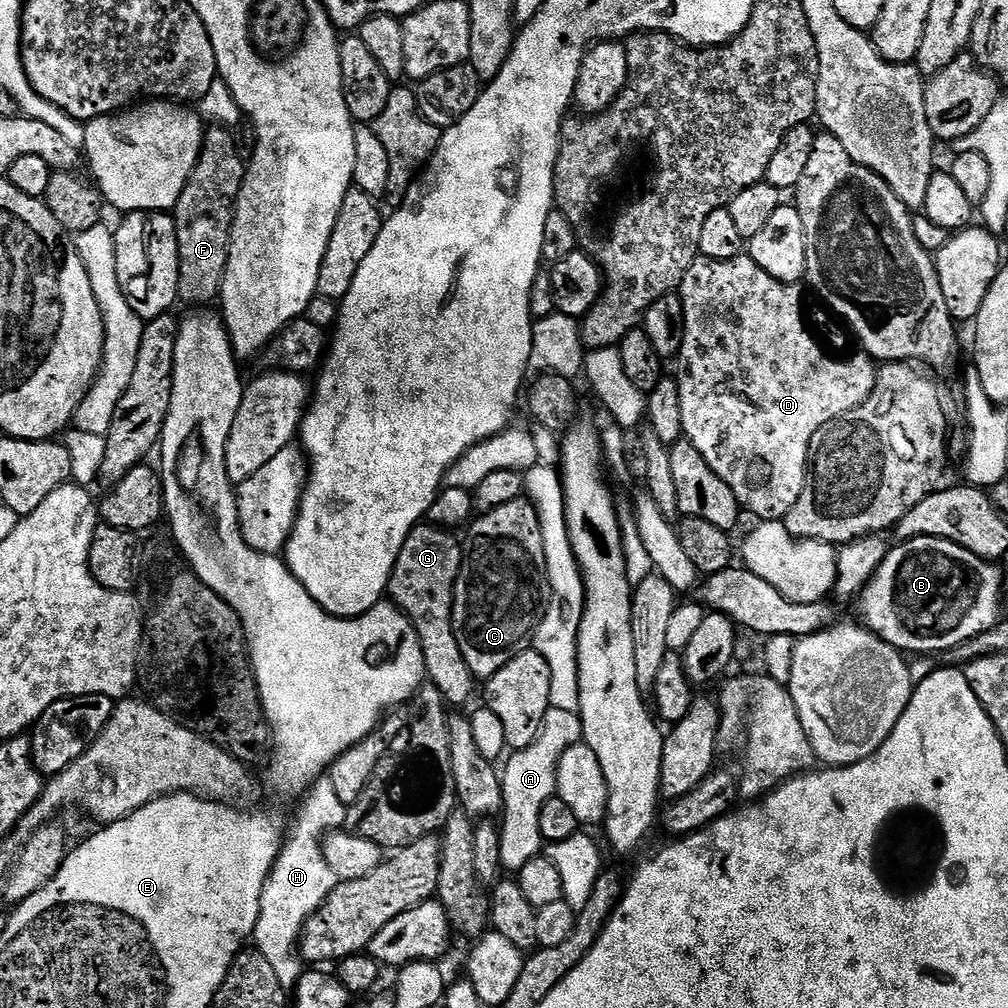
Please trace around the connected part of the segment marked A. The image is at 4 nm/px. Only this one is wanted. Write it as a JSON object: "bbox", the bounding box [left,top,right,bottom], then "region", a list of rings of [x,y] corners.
{"bbox":[500,708,584,870],"region":[[[549,708],[546,718],[540,727],[536,741],[530,746],[513,751],[507,757],[508,765],[502,768],[502,783],[504,786],[504,806],[502,809],[502,831],[500,845],[502,846],[502,865],[505,869],[518,870],[530,862],[530,858],[541,855],[542,841],[538,814],[542,814],[542,806],[551,796],[556,795],[556,775],[558,762],[562,754],[570,746],[581,743],[584,739],[582,722],[579,715],[568,710]]]}

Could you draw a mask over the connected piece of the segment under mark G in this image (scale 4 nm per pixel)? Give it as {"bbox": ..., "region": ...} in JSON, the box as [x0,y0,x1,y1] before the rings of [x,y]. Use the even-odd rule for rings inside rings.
{"bbox":[387,522,478,706],"region":[[[431,522],[417,524],[414,530],[410,530],[406,542],[402,542],[402,550],[394,562],[387,590],[391,603],[414,626],[422,646],[427,679],[438,686],[448,706],[466,703],[478,687],[470,666],[466,666],[466,658],[462,658],[458,638],[452,629],[452,599],[464,557],[461,541],[456,541],[452,536],[455,535],[451,531],[438,528]]]}

